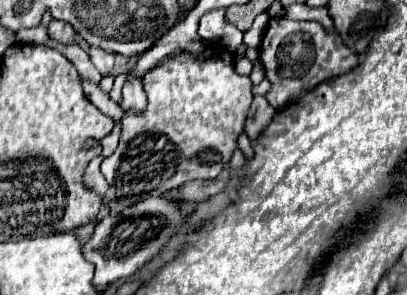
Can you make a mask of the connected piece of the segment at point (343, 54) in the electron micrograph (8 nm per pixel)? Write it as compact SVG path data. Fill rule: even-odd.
M286 16L270 18L260 44L260 60L264 64L266 78L272 84L266 92L266 100L276 110L284 108L292 96L298 96L304 86L312 88L320 80L346 74L358 64L358 56L344 46L342 38L334 30L326 30L320 22L296 22Z

